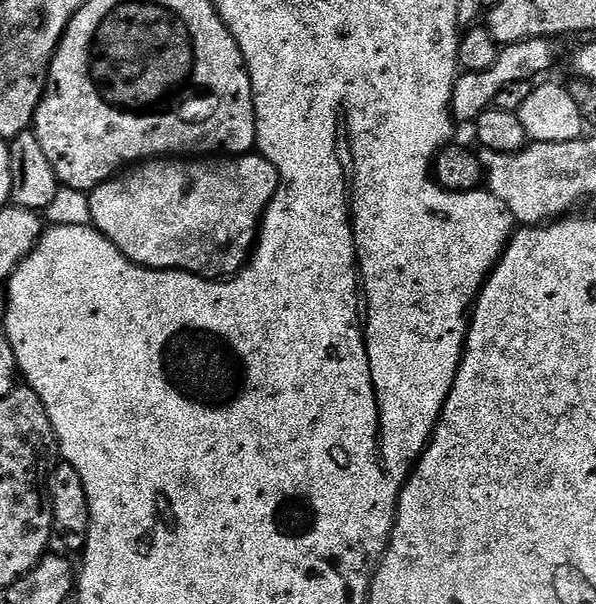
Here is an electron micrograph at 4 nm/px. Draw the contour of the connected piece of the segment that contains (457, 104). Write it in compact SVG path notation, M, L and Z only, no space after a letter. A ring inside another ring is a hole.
M556 38L528 39L519 41L513 45L501 47L497 53L495 65L491 69L483 69L482 72L466 71L456 76L453 84L453 106L451 114L458 124L472 124L477 118L493 106L499 89L506 85L515 85L515 81L533 81L544 71L549 71L557 63L561 55L561 47Z

